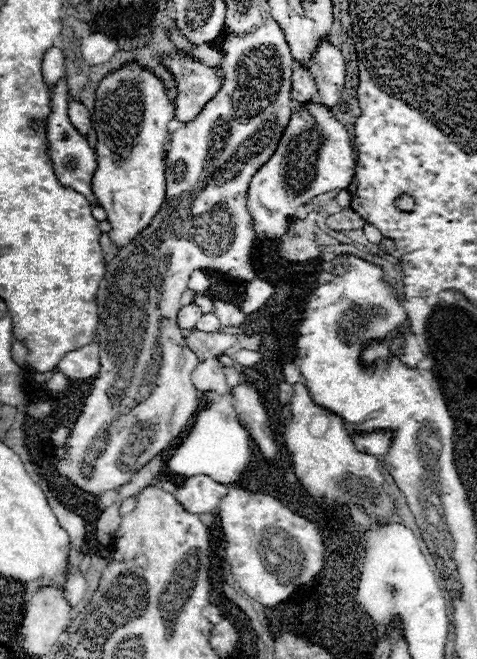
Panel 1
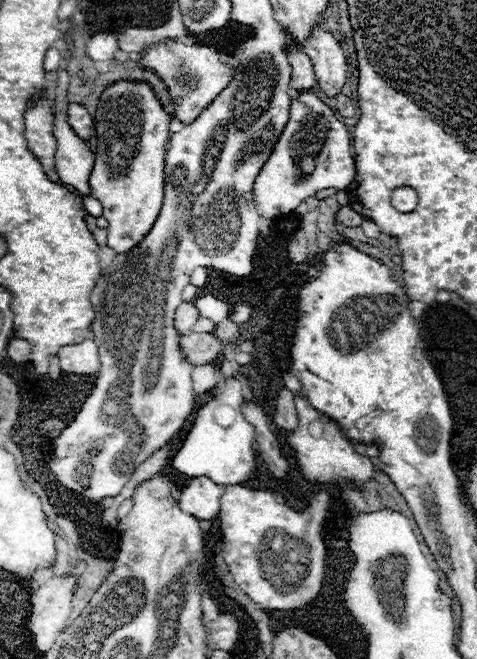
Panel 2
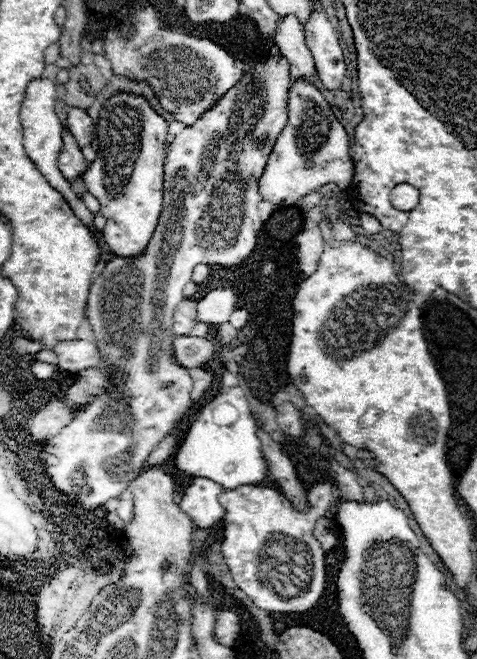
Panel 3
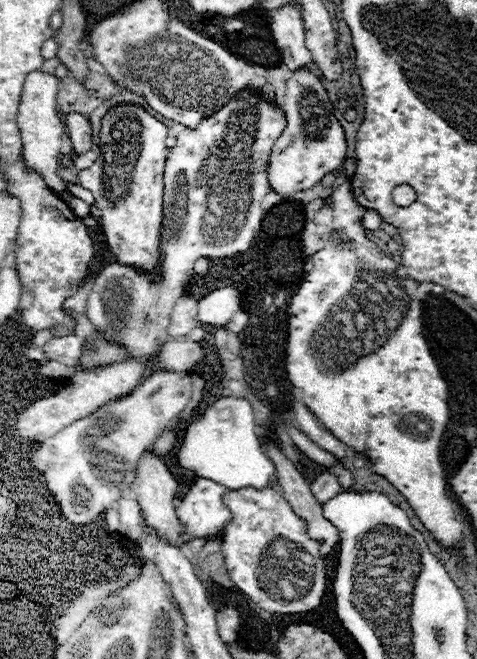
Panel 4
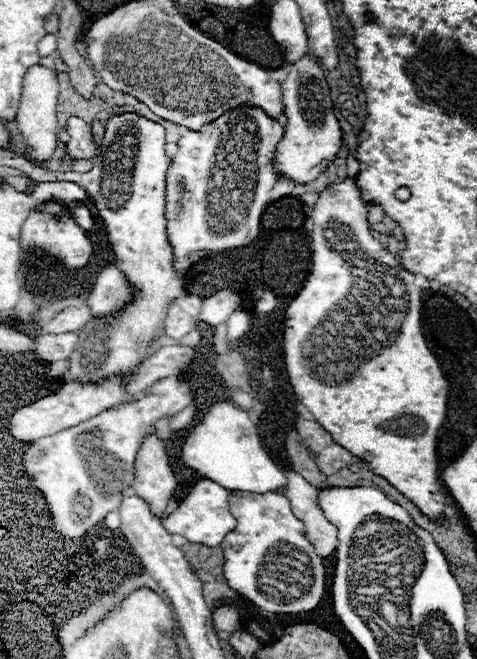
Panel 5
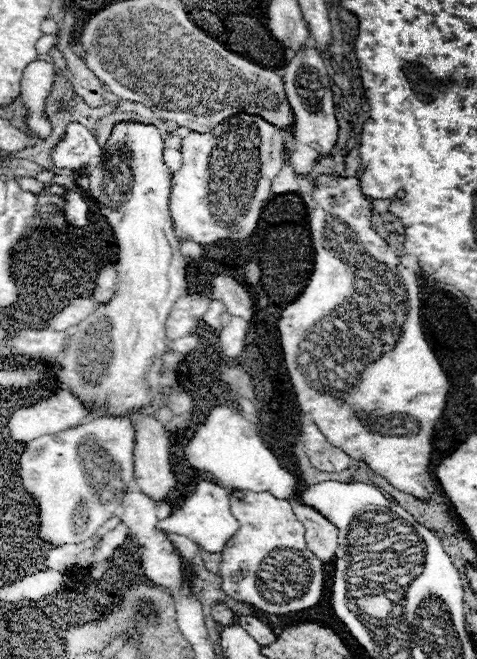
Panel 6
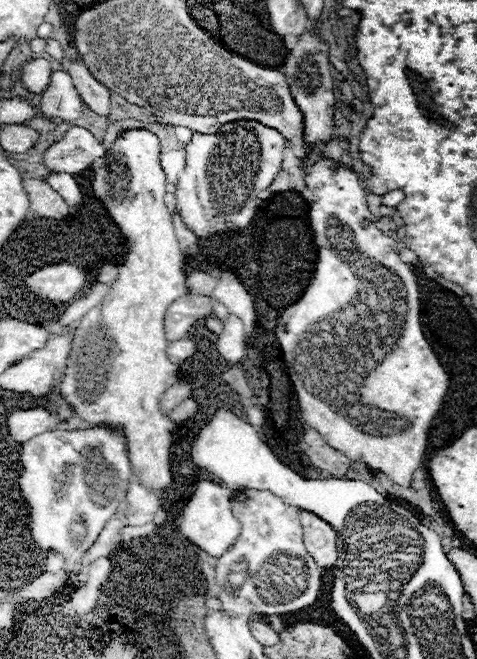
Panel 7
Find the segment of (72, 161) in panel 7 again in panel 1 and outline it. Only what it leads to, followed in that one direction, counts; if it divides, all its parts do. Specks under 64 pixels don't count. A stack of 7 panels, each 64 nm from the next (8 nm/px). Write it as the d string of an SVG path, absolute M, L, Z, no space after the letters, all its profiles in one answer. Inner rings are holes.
M70 100L70 102L68 102L68 116L70 116L70 122L74 124L74 128L76 128L80 134L88 134L90 126L92 126L92 120L90 120L88 108L86 108L82 102Z

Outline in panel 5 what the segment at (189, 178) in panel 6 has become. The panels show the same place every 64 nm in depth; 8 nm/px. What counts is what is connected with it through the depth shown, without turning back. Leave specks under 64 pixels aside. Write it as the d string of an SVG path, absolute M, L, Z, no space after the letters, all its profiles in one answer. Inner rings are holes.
M236 106L214 122L202 126L202 130L186 130L178 140L176 156L172 158L166 172L166 228L168 242L174 252L174 268L182 274L188 272L188 254L196 250L204 252L226 252L232 248L248 246L260 232L260 218L266 210L268 192L274 188L276 176L272 170L276 144L284 136L284 126L270 118L262 108ZM232 202L264 204L264 206L232 206Z

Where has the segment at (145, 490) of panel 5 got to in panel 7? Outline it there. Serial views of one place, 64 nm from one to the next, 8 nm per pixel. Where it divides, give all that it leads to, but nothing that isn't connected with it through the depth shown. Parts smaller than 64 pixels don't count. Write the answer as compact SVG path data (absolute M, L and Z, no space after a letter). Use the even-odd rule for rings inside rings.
M140 128L140 130L124 130L124 132L116 138L116 142L112 144L112 148L110 148L110 152L108 152L108 162L106 162L106 166L94 170L94 176L92 176L92 190L94 190L94 196L104 204L104 208L106 208L106 212L110 214L110 218L114 220L114 224L120 228L120 232L122 232L122 236L124 236L124 240L126 240L126 256L124 256L123 262L119 263L117 266L118 276L116 282L114 282L114 286L112 286L112 290L108 292L108 296L102 300L102 304L98 304L96 308L92 308L92 310L80 320L80 324L78 324L78 328L76 328L76 332L74 332L72 348L70 348L72 352L70 352L70 356L68 356L68 366L66 366L66 370L64 370L64 378L62 378L62 382L60 382L60 390L62 390L62 394L66 396L66 400L74 406L78 418L88 420L90 426L94 426L94 424L104 424L104 422L106 422L108 426L120 426L120 428L124 430L124 434L128 436L130 462L132 462L132 470L134 470L138 482L140 482L142 486L146 486L146 488L152 488L152 490L164 490L164 488L168 488L168 486L172 484L172 472L170 472L170 446L172 446L172 430L174 430L174 424L172 424L172 420L170 420L168 416L162 416L162 414L160 414L160 410L158 410L158 400L160 400L160 396L178 380L178 366L172 364L172 362L166 358L166 344L168 344L168 340L166 340L166 336L164 336L164 314L166 314L170 302L174 302L176 298L188 294L188 288L186 288L186 278L184 278L184 260L186 260L186 258L184 258L184 254L182 254L180 248L178 248L178 240L176 240L176 232L174 232L174 224L172 224L172 214L170 214L170 210L168 210L168 206L166 206L166 200L164 200L164 196L166 196L166 174L164 174L164 170L162 170L162 166L160 166L160 140L158 140L158 136L156 136L154 132L150 132L150 130L144 130L144 128Z

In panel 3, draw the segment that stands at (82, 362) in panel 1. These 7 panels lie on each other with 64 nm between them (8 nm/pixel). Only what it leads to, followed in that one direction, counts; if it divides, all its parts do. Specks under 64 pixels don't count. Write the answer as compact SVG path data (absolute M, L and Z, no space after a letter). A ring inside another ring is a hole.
M72 340L60 342L52 350L60 358L60 368L68 372L78 372L86 368L94 368L100 364L100 354L94 342L90 340Z

